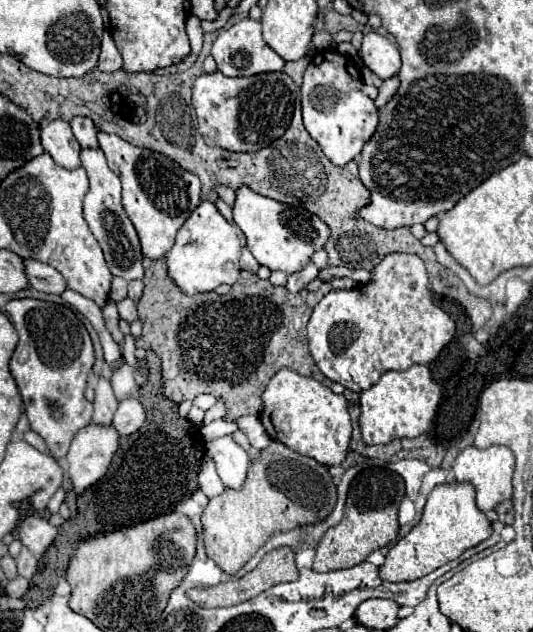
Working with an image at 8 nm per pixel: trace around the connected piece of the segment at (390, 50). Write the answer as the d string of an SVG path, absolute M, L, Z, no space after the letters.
M370 31L364 35L360 57L364 65L380 79L390 79L400 71L400 51L386 37Z

